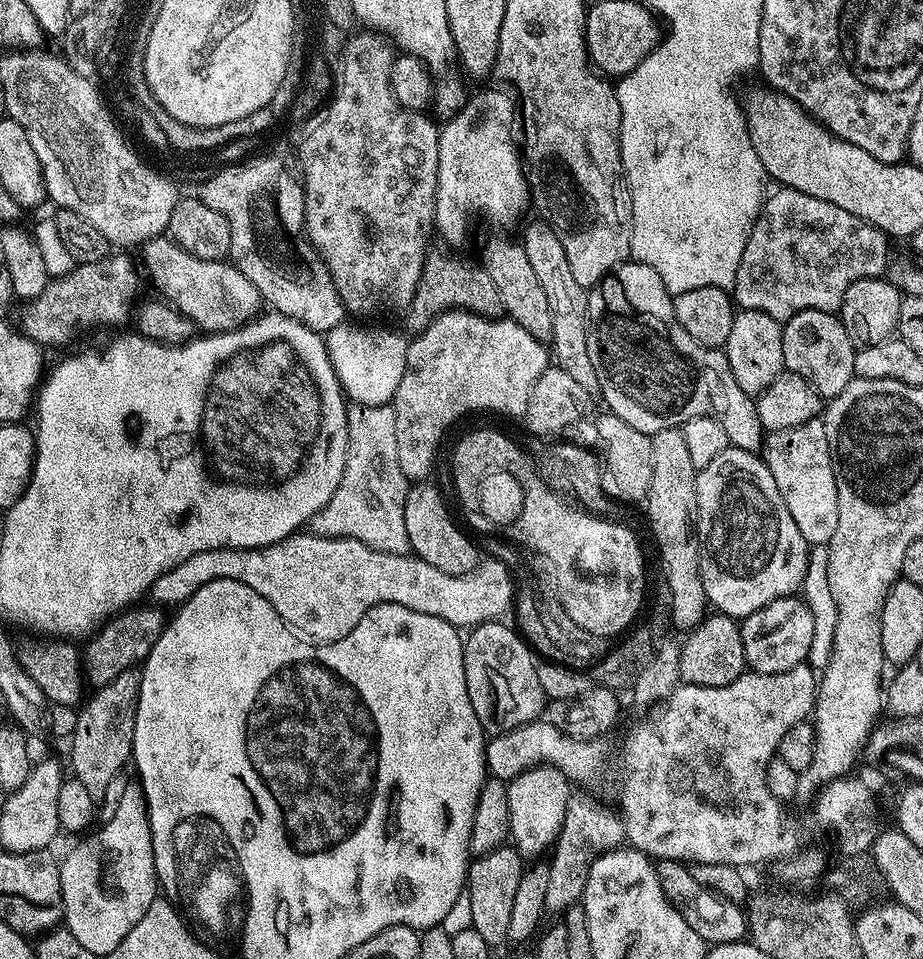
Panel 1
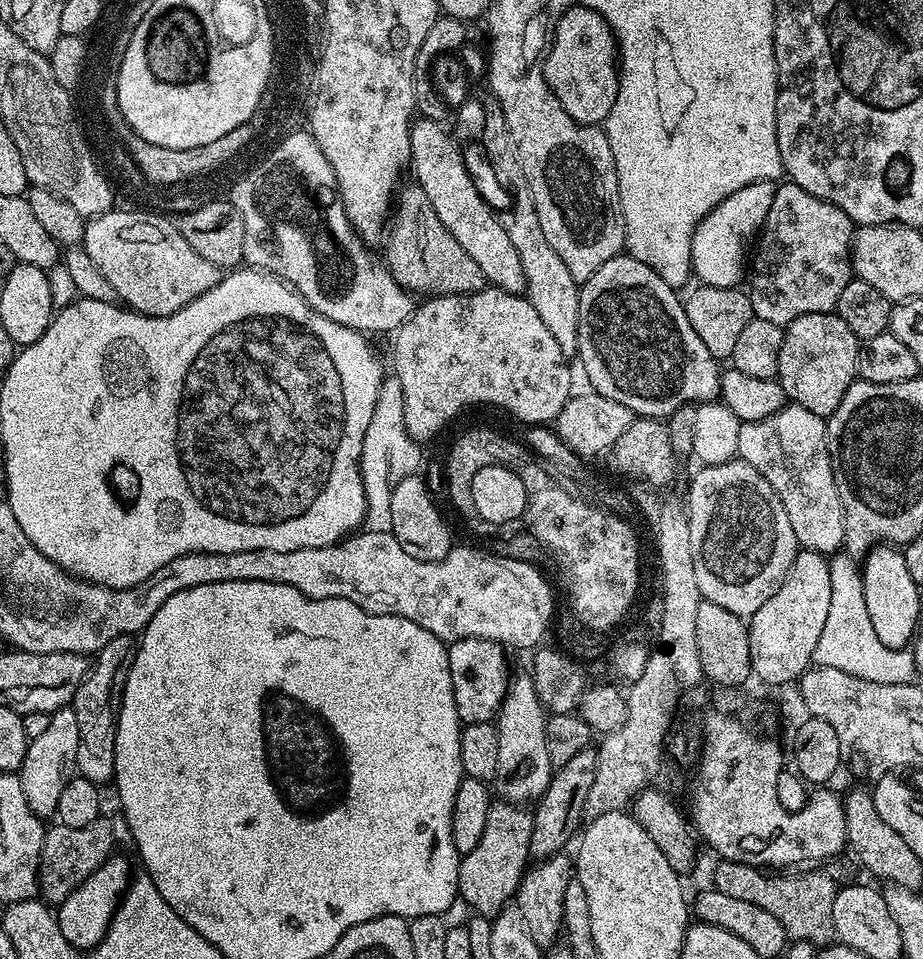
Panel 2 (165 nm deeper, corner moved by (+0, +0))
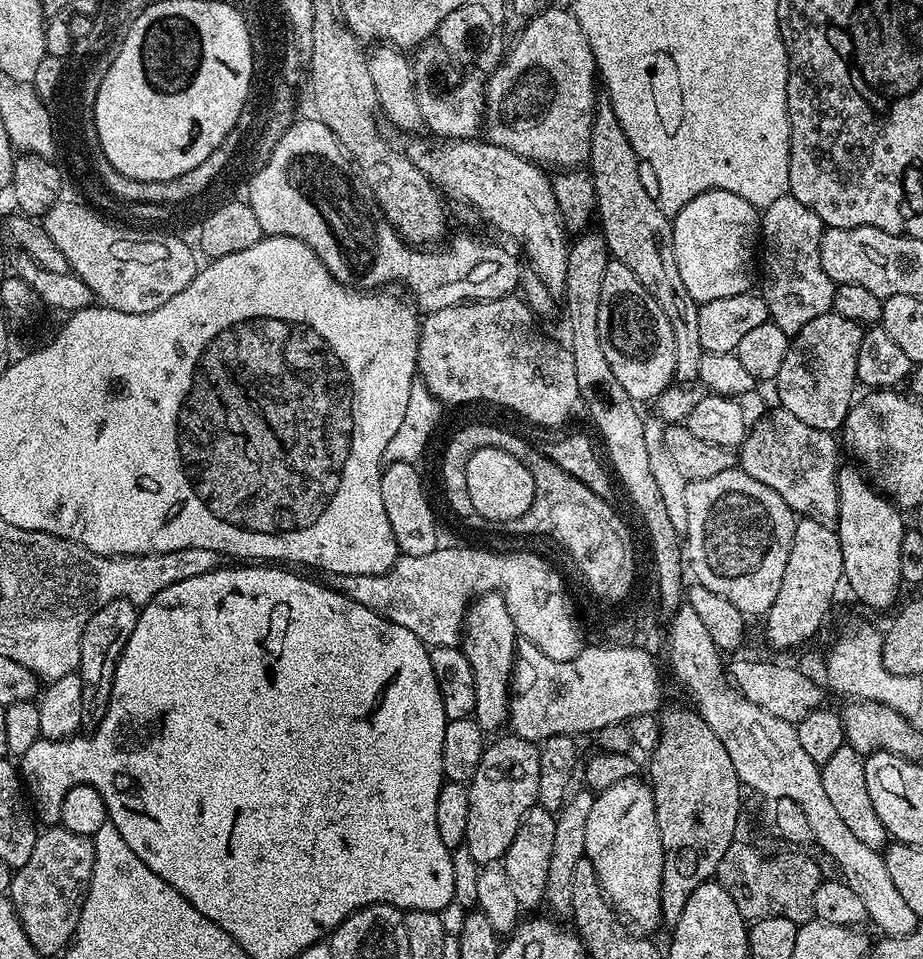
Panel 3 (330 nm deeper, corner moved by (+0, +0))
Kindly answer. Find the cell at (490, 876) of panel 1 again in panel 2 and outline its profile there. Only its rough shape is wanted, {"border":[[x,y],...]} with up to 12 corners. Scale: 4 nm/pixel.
{"border":[[494,802],[459,899],[496,917],[530,864],[532,812]]}

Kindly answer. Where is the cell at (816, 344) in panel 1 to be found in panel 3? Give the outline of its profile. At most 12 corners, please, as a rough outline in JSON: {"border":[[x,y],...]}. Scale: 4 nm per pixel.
{"border":[[833,311],[789,339],[779,407],[839,433],[865,329]]}

